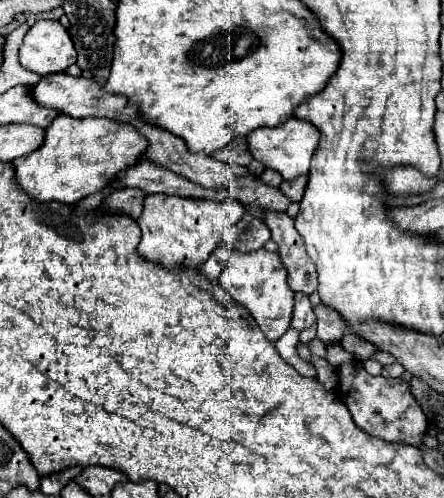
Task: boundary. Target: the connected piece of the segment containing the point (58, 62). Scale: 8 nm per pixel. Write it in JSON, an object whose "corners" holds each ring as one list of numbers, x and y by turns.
{"corners":[[38,20,24,36,20,64,40,76,64,72,76,64,76,50,66,28,54,20]]}

